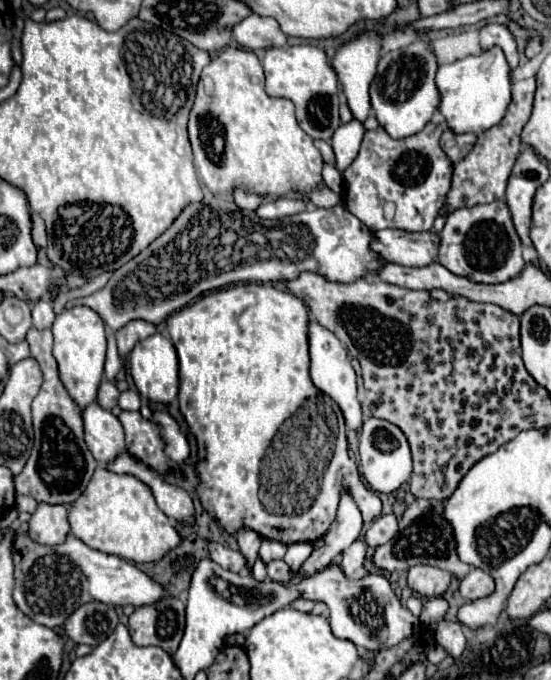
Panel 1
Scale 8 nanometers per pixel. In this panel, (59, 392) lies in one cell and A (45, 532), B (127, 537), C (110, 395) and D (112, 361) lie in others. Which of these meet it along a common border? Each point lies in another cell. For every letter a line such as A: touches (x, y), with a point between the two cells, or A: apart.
A: touches (53, 503)
B: touches (85, 488)
C: apart
D: apart

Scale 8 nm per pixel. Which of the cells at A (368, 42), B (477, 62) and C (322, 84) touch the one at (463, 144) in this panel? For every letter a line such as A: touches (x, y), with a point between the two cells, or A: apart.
A: apart
B: touches (461, 132)
C: apart

